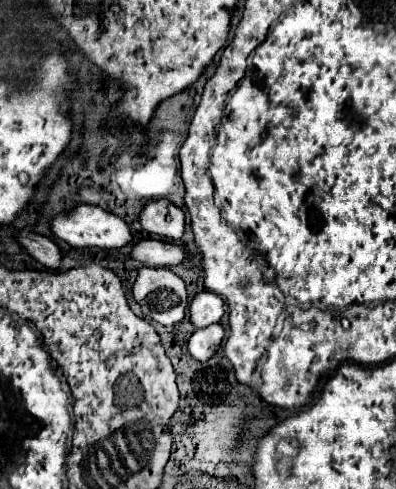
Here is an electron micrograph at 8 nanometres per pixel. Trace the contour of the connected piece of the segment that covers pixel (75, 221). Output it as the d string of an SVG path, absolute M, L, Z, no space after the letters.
M81 204L73 212L57 216L53 220L53 232L77 248L123 248L133 240L131 228L123 218L89 204Z

